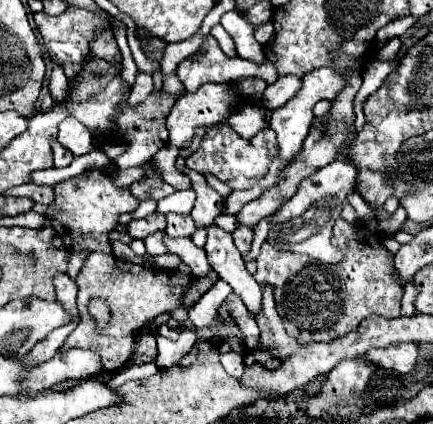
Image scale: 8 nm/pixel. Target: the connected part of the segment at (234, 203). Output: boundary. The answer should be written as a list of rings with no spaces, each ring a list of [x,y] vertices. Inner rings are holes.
[[[319,67],[319,69],[313,69],[309,73],[305,73],[301,77],[301,89],[295,93],[295,97],[290,99],[283,107],[271,111],[270,125],[277,135],[277,143],[279,143],[279,155],[273,159],[271,163],[271,169],[269,169],[269,175],[263,177],[263,181],[259,181],[255,187],[247,189],[247,191],[233,191],[225,201],[223,201],[223,211],[225,215],[235,215],[245,203],[249,203],[251,199],[259,197],[259,191],[263,191],[265,187],[271,187],[271,183],[275,183],[275,179],[279,177],[279,173],[283,171],[283,167],[301,151],[301,145],[303,145],[303,139],[307,137],[309,133],[309,127],[313,123],[313,107],[317,101],[321,99],[329,99],[333,101],[337,97],[337,93],[345,87],[347,79],[343,75],[339,75],[339,71],[335,67]]]

